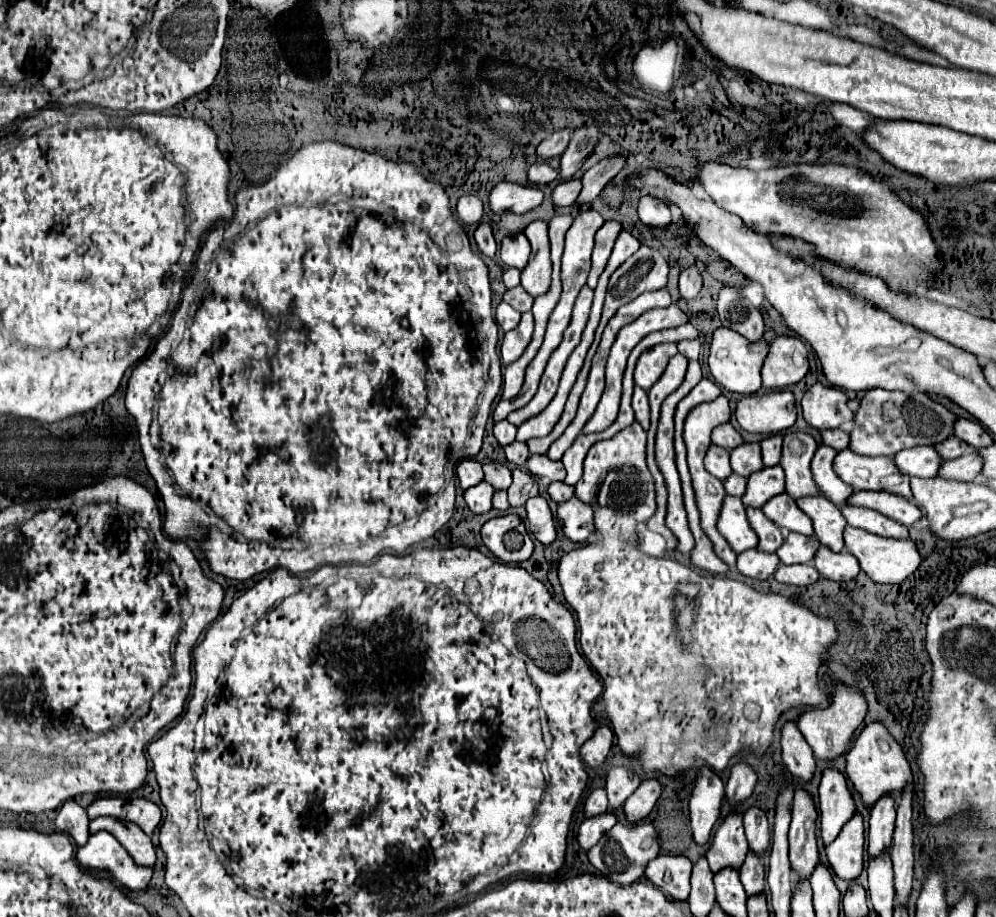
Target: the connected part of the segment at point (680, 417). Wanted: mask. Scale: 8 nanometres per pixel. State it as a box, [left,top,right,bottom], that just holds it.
[675,379,721,501]

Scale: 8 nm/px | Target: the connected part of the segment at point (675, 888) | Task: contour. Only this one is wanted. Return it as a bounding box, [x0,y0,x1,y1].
[645,855,693,901]

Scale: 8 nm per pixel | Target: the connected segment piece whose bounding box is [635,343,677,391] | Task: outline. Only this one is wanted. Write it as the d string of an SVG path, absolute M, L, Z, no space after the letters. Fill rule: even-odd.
M665 343L665 345L655 345L653 349L647 349L641 353L637 367L635 367L635 385L643 387L649 391L657 379L663 375L669 359L677 353L675 343Z

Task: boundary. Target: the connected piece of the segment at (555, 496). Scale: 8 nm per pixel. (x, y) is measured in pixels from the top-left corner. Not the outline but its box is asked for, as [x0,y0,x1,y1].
[547,483,573,503]

